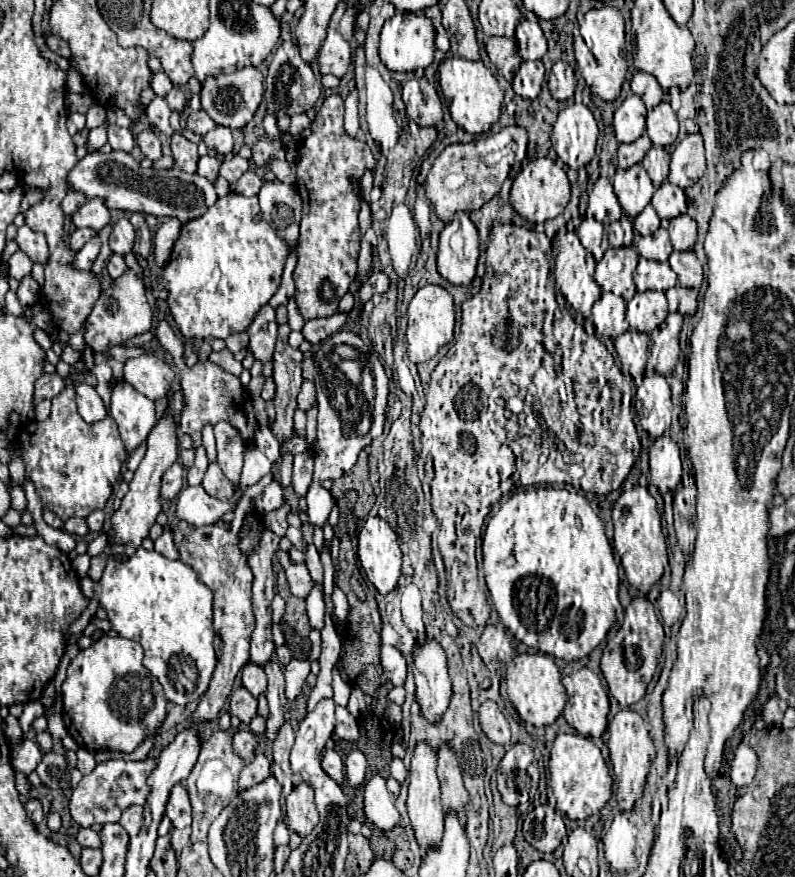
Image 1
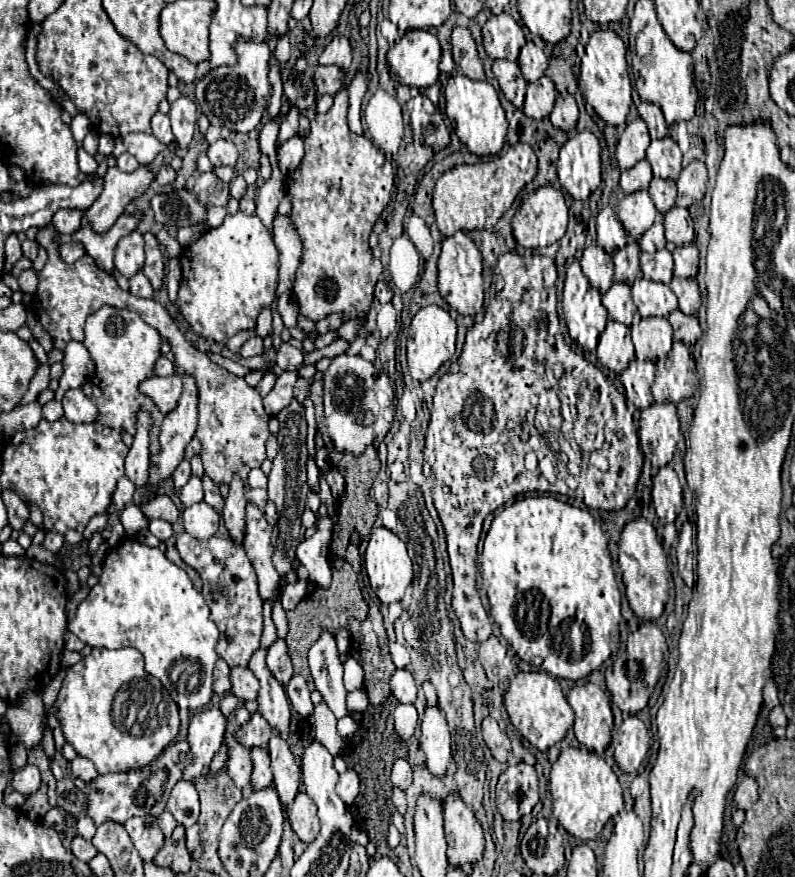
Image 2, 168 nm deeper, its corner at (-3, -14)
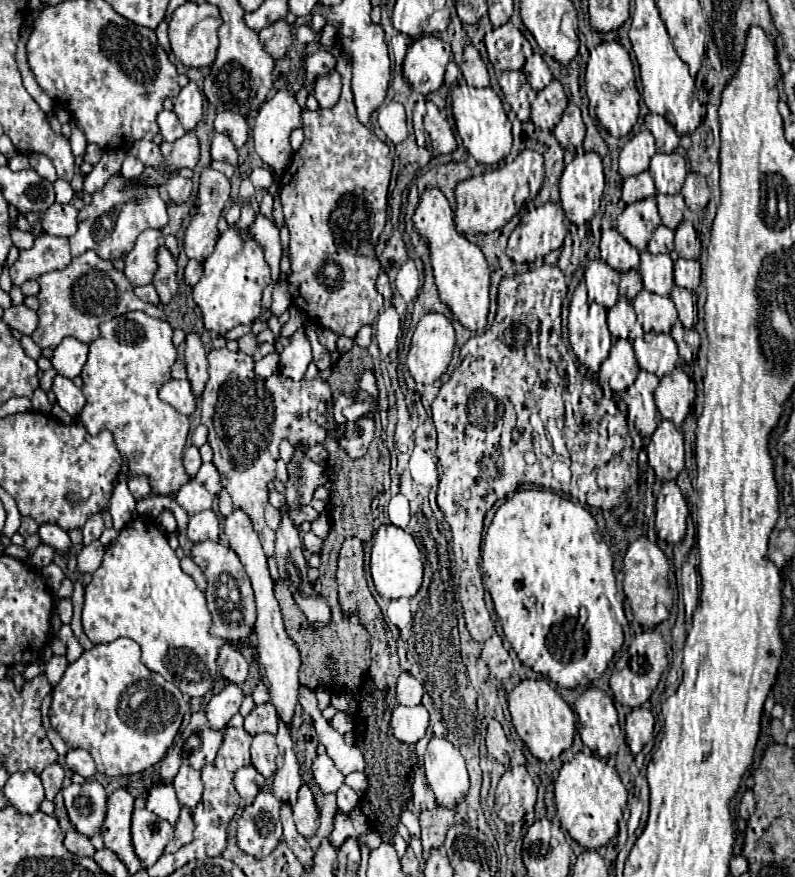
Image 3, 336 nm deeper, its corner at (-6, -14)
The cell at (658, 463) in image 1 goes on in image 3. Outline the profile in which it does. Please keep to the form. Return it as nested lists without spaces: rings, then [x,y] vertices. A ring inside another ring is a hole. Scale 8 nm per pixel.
[[[674,480],[664,482],[656,498],[656,532],[658,538],[676,544],[686,534],[688,504]]]

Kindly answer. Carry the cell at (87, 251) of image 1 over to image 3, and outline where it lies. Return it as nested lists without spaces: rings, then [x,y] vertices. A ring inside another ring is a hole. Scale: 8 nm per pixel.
[[[116,174],[110,182],[102,188],[102,192],[92,194],[92,202],[78,212],[78,232],[70,236],[72,256],[80,256],[86,250],[94,250],[104,260],[118,260],[124,258],[136,238],[150,228],[162,228],[168,222],[166,204],[158,194],[158,188],[152,186],[136,186],[132,180]]]

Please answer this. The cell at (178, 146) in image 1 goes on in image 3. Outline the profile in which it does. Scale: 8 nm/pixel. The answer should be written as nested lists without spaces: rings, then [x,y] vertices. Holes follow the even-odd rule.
[[[190,82],[174,98],[174,114],[178,116],[186,132],[194,130],[196,124],[202,120],[202,102],[204,102],[204,96],[202,96],[202,90],[196,86],[196,82]]]

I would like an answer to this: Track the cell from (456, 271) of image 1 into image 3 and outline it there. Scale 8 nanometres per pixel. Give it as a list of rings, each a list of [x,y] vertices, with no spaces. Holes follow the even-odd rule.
[[[438,188],[426,190],[420,196],[420,202],[414,212],[414,226],[416,230],[428,240],[434,280],[440,294],[440,300],[448,304],[452,314],[458,322],[468,330],[484,330],[486,316],[488,316],[488,288],[490,288],[490,268],[482,254],[482,250],[468,242],[466,236],[458,234],[454,228],[452,208],[448,200]]]

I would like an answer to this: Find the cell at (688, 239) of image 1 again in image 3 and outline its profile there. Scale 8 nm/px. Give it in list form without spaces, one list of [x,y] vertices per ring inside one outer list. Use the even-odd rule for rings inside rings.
[[[678,258],[674,264],[674,280],[676,280],[676,286],[696,290],[700,284],[700,262]]]

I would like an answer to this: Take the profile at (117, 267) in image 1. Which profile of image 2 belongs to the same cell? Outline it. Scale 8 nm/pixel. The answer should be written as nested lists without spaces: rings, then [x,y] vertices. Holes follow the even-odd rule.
[[[137,272],[133,278],[129,278],[129,284],[131,284],[129,292],[133,296],[139,296],[139,298],[151,298],[153,296],[153,288],[151,288],[151,284],[143,272]]]

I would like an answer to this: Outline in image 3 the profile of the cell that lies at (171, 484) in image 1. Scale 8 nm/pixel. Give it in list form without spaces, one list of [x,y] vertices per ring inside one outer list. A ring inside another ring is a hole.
[[[190,446],[186,452],[184,452],[184,468],[186,468],[186,474],[190,478],[196,476],[198,468],[200,468],[200,454],[198,454],[198,448],[196,446]]]

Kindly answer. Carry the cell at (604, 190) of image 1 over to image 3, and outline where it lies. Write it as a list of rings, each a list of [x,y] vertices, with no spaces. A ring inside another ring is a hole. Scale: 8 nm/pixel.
[[[608,228],[602,232],[602,240],[600,240],[600,258],[608,264],[612,264],[612,268],[626,272],[632,268],[638,268],[640,264],[640,256],[638,250],[624,240],[616,228]]]

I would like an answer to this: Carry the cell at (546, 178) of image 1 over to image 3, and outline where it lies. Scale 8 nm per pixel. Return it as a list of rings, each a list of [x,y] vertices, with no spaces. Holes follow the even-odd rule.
[[[546,202],[530,208],[508,240],[508,256],[514,262],[534,262],[562,246],[566,238],[566,214],[560,204]]]

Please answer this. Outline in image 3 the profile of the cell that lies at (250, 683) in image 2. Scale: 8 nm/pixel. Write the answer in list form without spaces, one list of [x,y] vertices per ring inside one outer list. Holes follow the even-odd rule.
[[[224,644],[220,648],[220,654],[218,654],[218,668],[220,668],[220,672],[226,680],[242,686],[248,678],[248,668],[250,666],[240,652],[236,652],[232,646]]]

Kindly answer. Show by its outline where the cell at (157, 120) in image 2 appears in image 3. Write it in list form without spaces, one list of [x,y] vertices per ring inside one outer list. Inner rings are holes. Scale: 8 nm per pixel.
[[[162,110],[158,114],[158,126],[160,126],[160,134],[162,134],[162,138],[166,142],[176,142],[186,134],[186,130],[182,128],[180,120],[176,118],[176,114],[168,112],[168,110]]]

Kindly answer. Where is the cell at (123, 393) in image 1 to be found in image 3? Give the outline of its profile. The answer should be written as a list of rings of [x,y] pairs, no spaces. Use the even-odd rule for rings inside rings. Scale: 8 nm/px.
[[[138,474],[138,476],[132,476],[130,478],[130,482],[128,482],[128,488],[130,488],[130,492],[132,492],[132,496],[136,498],[136,500],[142,500],[142,498],[146,498],[148,494],[150,494],[150,482],[148,482],[148,476],[146,474]]]

